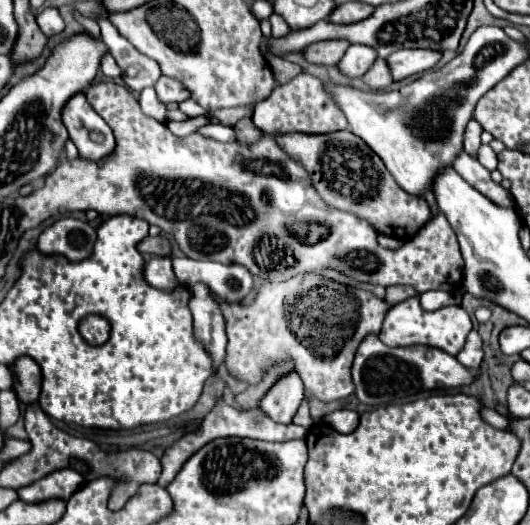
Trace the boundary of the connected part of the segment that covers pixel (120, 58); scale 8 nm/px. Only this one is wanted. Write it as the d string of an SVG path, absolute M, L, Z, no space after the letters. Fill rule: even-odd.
M100 16L98 26L102 32L102 40L106 42L110 54L116 58L118 66L122 68L122 78L124 78L126 86L136 92L140 92L148 86L154 86L158 82L158 78L162 76L158 62L140 54L130 42L126 42L126 38L122 38L118 34L118 30L110 24L108 18Z

